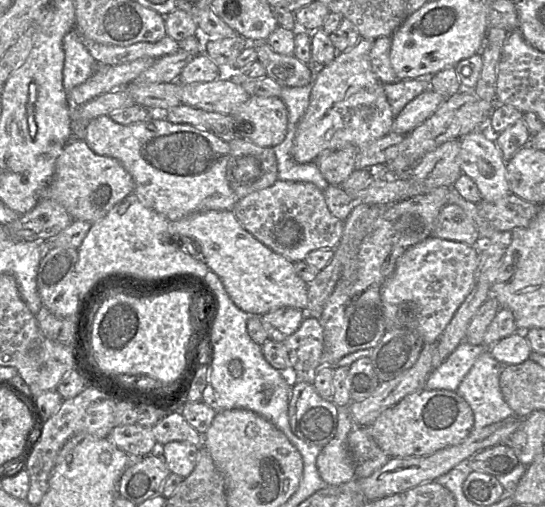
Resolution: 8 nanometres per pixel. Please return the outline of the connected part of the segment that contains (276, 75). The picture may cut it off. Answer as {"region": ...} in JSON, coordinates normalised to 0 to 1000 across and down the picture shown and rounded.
{"region":[[[488,85],[468,87],[472,120],[488,136],[488,148],[517,172],[552,172],[574,162],[574,136],[539,108],[503,103]]]}

